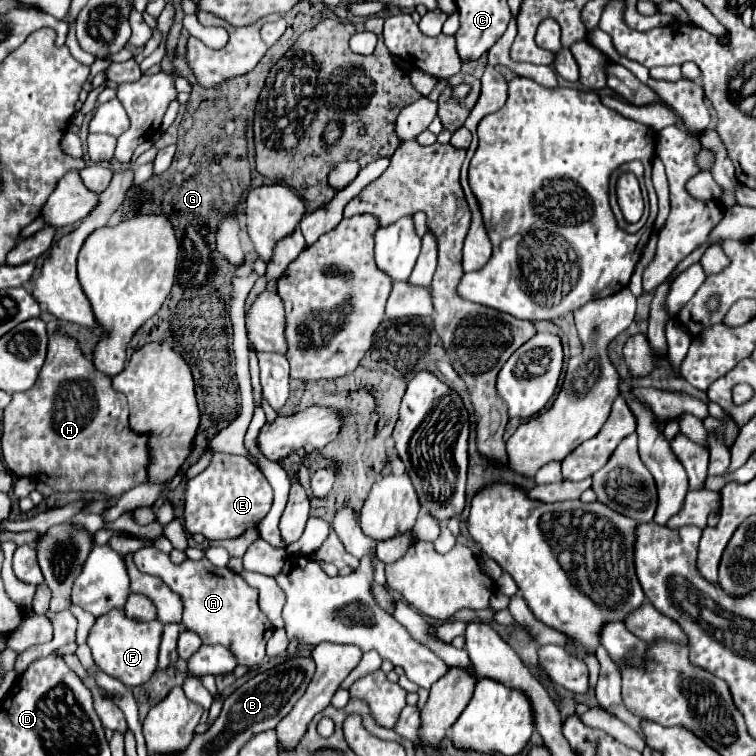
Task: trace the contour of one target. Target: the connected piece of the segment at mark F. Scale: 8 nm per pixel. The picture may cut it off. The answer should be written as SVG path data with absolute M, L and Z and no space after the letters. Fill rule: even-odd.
M113 609L113 613L107 613L105 617L97 619L97 623L89 633L87 645L91 647L95 665L131 689L147 683L155 673L161 633L163 633L163 625L157 625L157 621L151 623L133 621L125 617L123 609Z

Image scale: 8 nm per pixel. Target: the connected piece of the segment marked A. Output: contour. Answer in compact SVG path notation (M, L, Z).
M157 547L141 549L133 555L135 567L141 573L149 573L159 577L173 593L177 593L183 601L183 625L189 631L195 631L205 645L225 645L233 649L239 665L259 665L265 657L265 645L273 635L271 621L261 613L257 605L257 589L247 585L245 579L231 569L215 567L207 559L183 563L171 563L169 555L161 553Z

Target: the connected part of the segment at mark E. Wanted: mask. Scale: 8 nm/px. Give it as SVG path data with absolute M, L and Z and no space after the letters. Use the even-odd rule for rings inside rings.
M215 453L211 457L211 463L207 465L205 471L201 471L197 477L187 481L187 491L185 491L185 529L195 535L201 533L205 539L235 539L243 535L247 529L257 527L259 521L269 513L273 503L273 489L267 481L267 477L253 465L249 459L241 455L231 455L231 453Z

